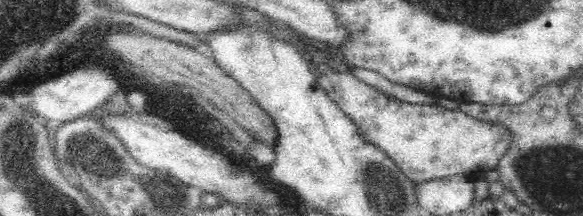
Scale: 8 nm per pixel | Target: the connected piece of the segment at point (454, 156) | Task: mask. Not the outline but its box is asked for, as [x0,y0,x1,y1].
[317,68,514,183]

